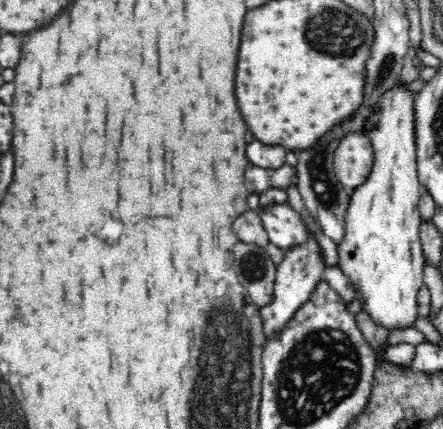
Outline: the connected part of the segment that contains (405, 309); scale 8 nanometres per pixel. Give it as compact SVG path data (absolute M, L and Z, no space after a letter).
M397 85L393 86L383 95L381 101L377 105L377 109L372 113L372 118L369 123L364 127L364 134L369 138L374 151L374 164L365 180L360 187L354 189L354 193L349 197L349 207L345 211L345 223L343 225L343 241L337 243L337 267L343 270L343 274L349 278L353 290L355 290L355 297L357 297L361 303L361 311L367 312L369 318L373 319L373 322L377 326L383 326L387 333L393 330L404 330L405 328L413 328L418 318L419 312L418 308L418 291L424 286L424 253L422 250L422 243L420 240L420 210L418 209L418 203L421 196L421 191L423 187L421 186L420 179L417 173L417 154L415 154L415 134L413 133L413 115L415 115L415 110L413 110L413 93L407 90L407 85Z

